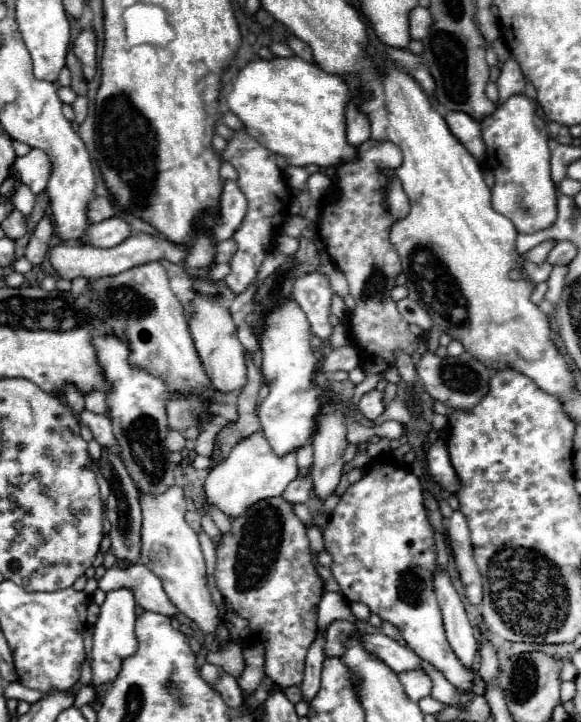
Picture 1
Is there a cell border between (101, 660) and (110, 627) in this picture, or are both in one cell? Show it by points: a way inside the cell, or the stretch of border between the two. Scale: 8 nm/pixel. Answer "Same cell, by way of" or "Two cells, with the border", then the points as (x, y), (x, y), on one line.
Same cell, by way of (104, 652), (115, 642)

